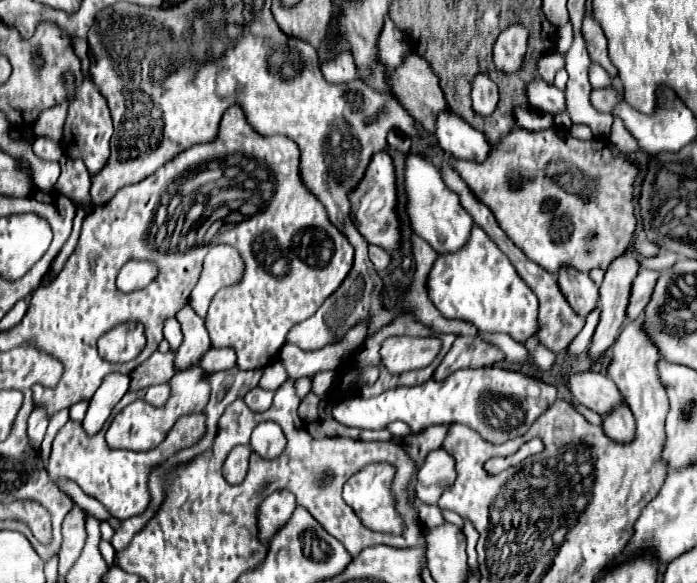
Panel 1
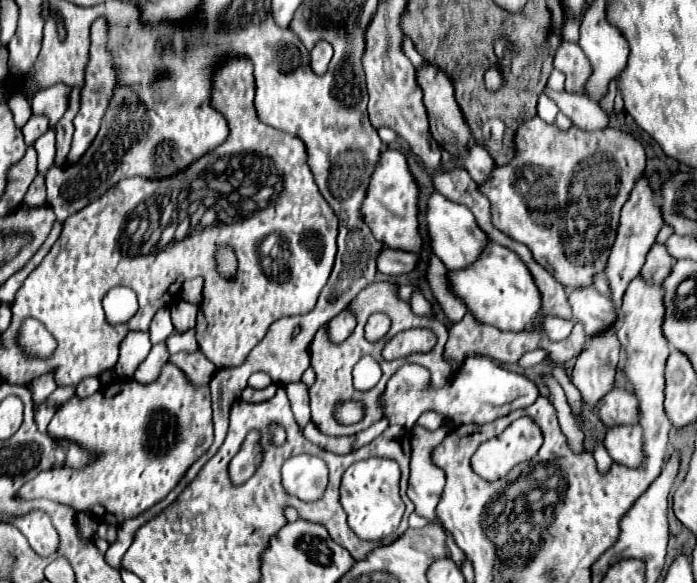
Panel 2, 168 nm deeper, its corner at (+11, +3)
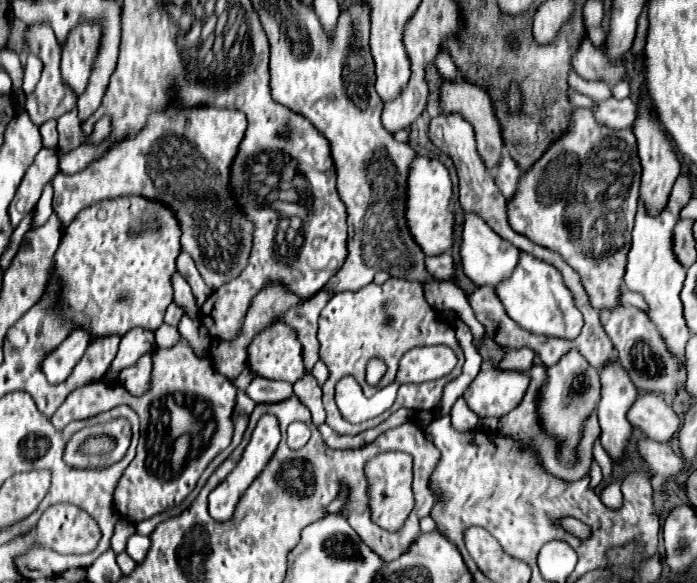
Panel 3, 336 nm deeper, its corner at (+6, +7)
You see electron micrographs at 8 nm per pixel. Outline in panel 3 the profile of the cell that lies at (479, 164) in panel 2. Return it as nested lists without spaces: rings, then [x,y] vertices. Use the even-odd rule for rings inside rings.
[[[502,156],[498,166],[496,166],[494,182],[506,198],[512,198],[512,194],[516,190],[516,184],[518,184],[518,176],[520,176],[520,170],[518,170],[516,162],[510,156]]]

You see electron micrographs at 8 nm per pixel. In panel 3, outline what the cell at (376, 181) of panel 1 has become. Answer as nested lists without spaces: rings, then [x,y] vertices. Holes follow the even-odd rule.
[[[416,156],[410,164],[406,180],[406,226],[410,230],[410,236],[424,250],[426,256],[442,254],[452,246],[454,214],[448,210],[450,196],[452,182],[444,164],[426,156]]]

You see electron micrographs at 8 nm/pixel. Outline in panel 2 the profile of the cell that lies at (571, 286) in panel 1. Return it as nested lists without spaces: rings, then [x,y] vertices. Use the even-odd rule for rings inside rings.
[[[593,286],[577,288],[569,294],[569,302],[573,308],[573,318],[585,326],[585,332],[591,338],[621,324],[621,314],[617,312],[613,300],[601,296]]]

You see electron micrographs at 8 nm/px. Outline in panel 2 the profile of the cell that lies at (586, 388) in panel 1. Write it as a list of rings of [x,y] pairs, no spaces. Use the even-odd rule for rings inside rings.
[[[615,388],[595,408],[605,426],[631,426],[639,424],[639,400],[633,392]]]

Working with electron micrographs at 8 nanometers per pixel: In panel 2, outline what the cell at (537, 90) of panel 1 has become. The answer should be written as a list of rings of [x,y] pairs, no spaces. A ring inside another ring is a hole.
[[[547,90],[547,94],[557,102],[559,110],[573,120],[575,126],[589,132],[605,130],[609,126],[609,114],[599,106],[599,102],[593,102],[589,98],[583,98],[581,94],[569,94],[569,92]]]

